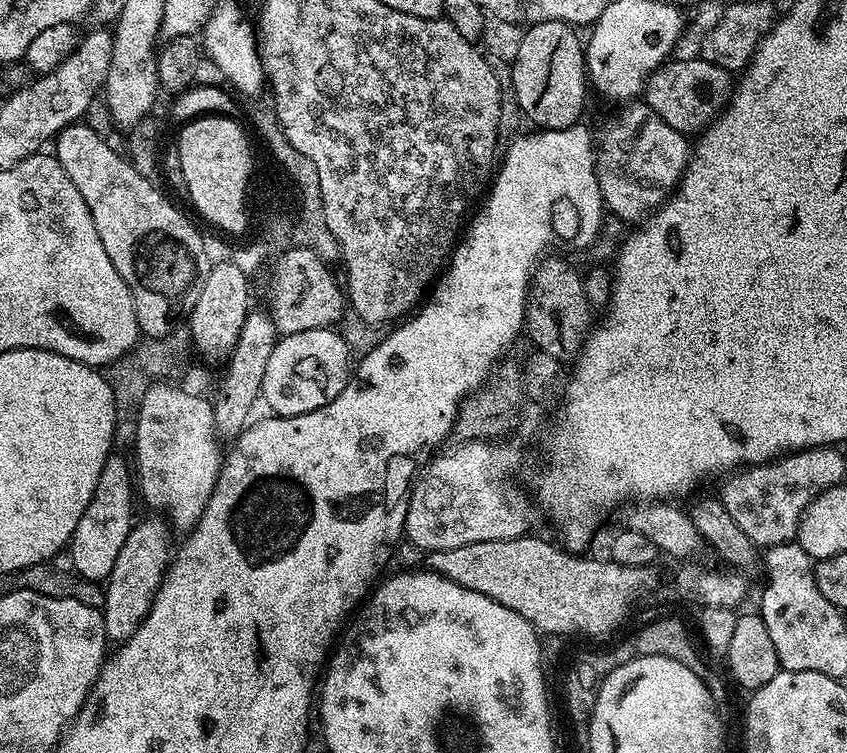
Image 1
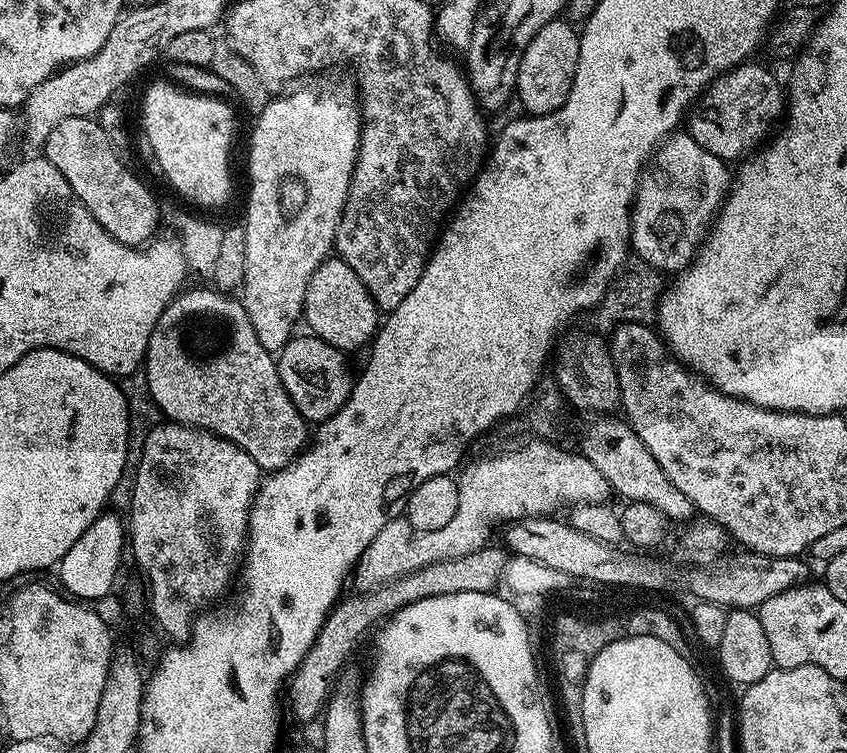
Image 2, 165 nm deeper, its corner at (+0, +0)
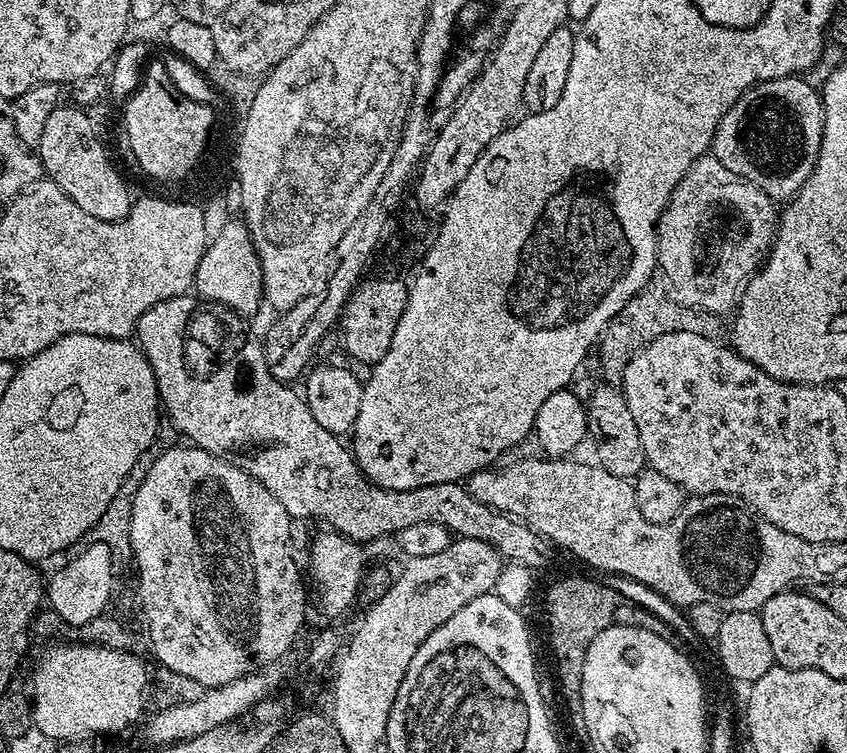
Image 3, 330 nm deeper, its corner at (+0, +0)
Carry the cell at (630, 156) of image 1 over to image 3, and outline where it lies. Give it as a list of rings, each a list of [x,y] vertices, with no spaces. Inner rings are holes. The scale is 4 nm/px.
[[[705,154],[686,170],[660,216],[656,263],[681,303],[708,314],[731,313],[744,285],[771,252],[777,224],[778,208],[771,196],[734,170],[726,170],[716,156]]]

